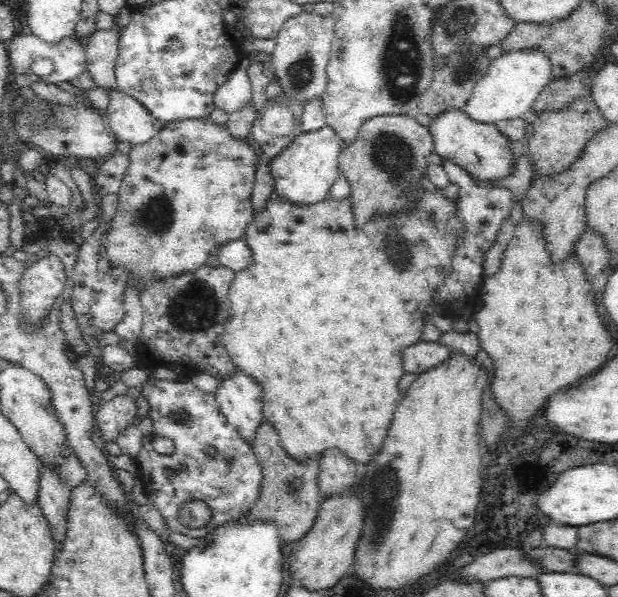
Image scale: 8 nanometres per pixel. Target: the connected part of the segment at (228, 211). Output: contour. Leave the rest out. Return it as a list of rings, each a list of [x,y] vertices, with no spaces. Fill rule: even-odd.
[[[183,118],[166,123],[150,140],[133,145],[129,152],[130,164],[117,192],[117,207],[107,231],[102,235],[96,270],[98,282],[90,296],[92,324],[103,333],[115,331],[122,320],[124,284],[130,274],[138,278],[172,276],[208,265],[208,258],[216,255],[216,248],[228,240],[242,239],[242,232],[255,212],[253,186],[258,155],[246,137],[232,136],[226,124],[220,126],[211,118]]]

